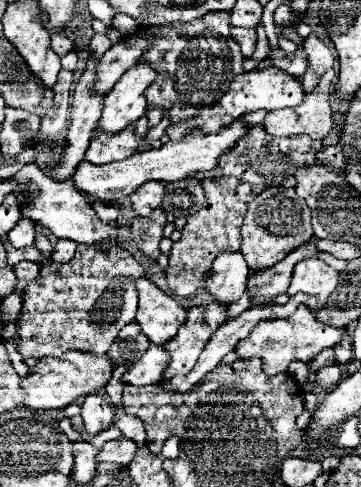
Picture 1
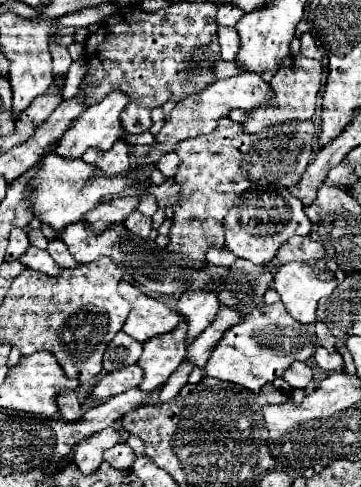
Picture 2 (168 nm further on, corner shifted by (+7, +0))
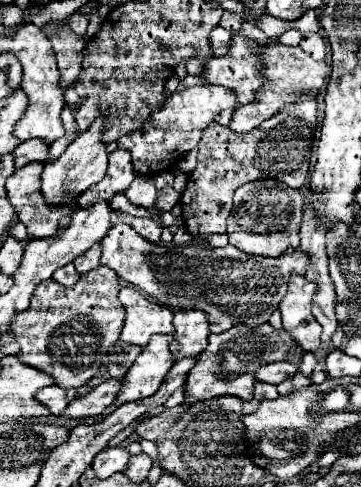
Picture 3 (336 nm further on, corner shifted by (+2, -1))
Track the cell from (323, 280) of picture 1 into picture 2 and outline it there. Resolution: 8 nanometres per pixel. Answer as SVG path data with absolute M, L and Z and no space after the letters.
M325 261L315 265L287 263L279 267L273 279L273 289L281 295L281 301L289 315L299 323L315 323L315 311L321 297L329 297L337 287L337 281L321 281L315 275L315 267L325 267Z

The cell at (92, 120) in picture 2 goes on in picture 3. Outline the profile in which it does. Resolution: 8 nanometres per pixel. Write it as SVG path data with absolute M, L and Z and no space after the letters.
M106 114L98 116L86 132L78 134L78 138L66 148L66 152L58 160L46 162L42 172L42 192L46 194L46 198L50 198L50 202L66 202L66 194L70 194L70 190L74 190L74 194L80 196L84 190L88 190L104 178L108 168L108 150L102 142L106 120Z

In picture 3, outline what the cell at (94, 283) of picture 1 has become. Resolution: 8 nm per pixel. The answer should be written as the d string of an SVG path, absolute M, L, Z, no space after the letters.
M98 266L80 276L76 286L66 288L56 280L40 282L30 298L28 310L12 322L12 332L20 344L20 360L54 374L60 388L80 388L96 376L104 356L120 336L126 310L118 300L120 278L108 266Z

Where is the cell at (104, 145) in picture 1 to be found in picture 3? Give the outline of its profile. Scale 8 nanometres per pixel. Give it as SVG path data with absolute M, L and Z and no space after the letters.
M118 148L118 150L110 152L108 160L110 160L110 164L108 164L106 176L102 178L102 182L98 182L94 188L90 186L90 190L86 190L80 196L80 206L88 208L88 206L92 206L98 200L110 202L110 198L114 194L128 190L128 186L132 184L132 180L134 180L136 174L134 174L134 168L132 168L130 152Z

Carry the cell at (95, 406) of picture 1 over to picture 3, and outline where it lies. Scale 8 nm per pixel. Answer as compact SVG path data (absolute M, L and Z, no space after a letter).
M48 386L48 388L42 388L42 390L38 392L38 400L40 400L42 404L46 404L46 406L50 408L50 412L56 414L56 416L62 416L64 410L66 410L66 406L68 406L76 396L78 396L78 392L76 392L74 388L64 390L64 388L60 388L60 386Z

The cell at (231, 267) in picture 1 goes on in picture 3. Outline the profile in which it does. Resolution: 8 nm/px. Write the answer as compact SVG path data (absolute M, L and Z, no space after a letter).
M178 310L174 314L174 342L170 344L170 350L178 358L184 356L196 356L208 346L210 336L210 322L208 314L202 310Z

